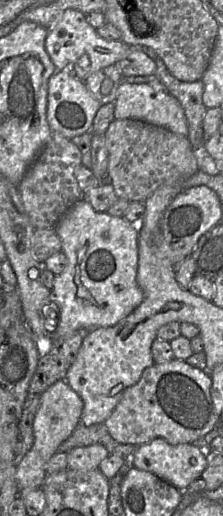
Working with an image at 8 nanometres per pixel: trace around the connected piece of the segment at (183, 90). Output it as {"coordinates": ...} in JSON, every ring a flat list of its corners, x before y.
{"coordinates":[[161,58,155,59,155,63,157,79,167,92,179,100,184,109,188,123,188,139,192,147,200,150,204,139,203,118,207,110,203,103,203,81,180,81,170,73]]}

